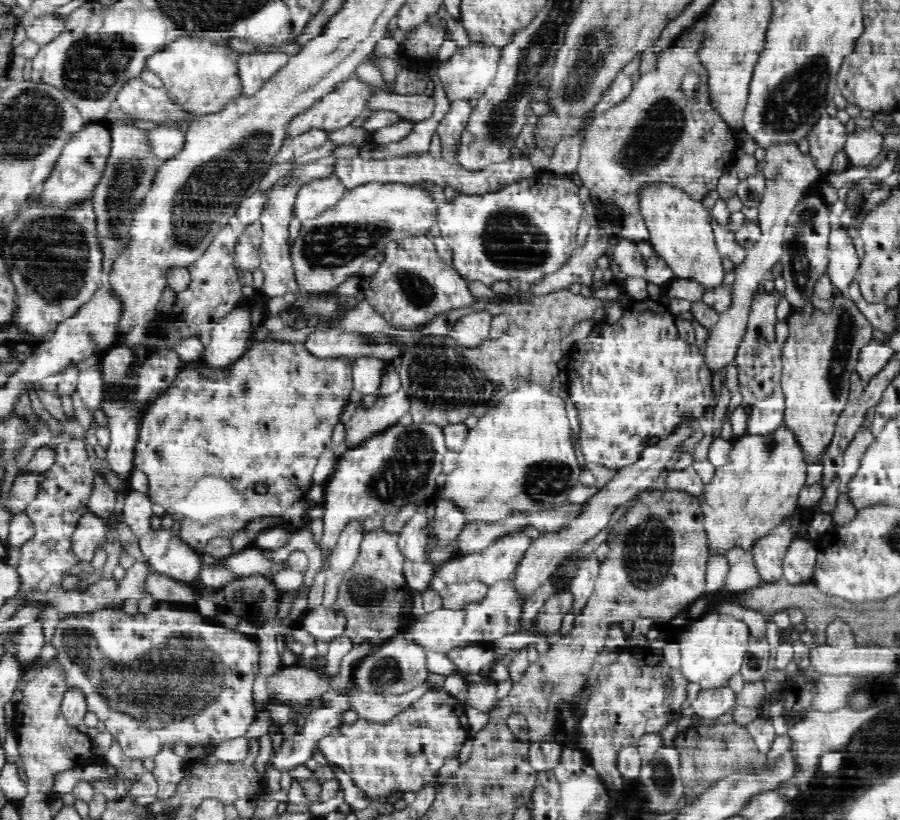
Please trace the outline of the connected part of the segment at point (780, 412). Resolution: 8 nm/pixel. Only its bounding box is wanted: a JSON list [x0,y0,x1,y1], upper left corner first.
[748,386,786,434]

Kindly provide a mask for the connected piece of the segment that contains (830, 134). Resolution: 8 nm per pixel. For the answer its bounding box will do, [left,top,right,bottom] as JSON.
[808,112,848,175]

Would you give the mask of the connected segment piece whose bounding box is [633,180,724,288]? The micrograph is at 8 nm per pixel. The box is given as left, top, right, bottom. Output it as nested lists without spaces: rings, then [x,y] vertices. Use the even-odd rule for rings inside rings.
[[[667,180],[644,181],[637,186],[633,194],[637,200],[637,212],[643,218],[648,230],[648,243],[655,249],[658,255],[666,260],[670,268],[676,273],[677,278],[698,279],[702,283],[706,283],[708,288],[720,286],[724,276],[721,265],[722,258],[716,253],[709,214],[701,201],[694,199],[688,191],[676,187]]]

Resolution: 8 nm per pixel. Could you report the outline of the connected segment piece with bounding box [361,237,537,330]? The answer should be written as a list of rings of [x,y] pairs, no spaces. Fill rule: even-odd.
[[[417,237],[394,243],[386,250],[380,270],[371,278],[362,277],[361,296],[392,328],[400,330],[421,329],[436,316],[454,308],[470,308],[478,304],[502,306],[505,309],[516,304],[531,304],[537,294],[521,287],[518,291],[492,296],[476,295],[469,280],[448,267],[436,252],[435,244],[428,237]]]

